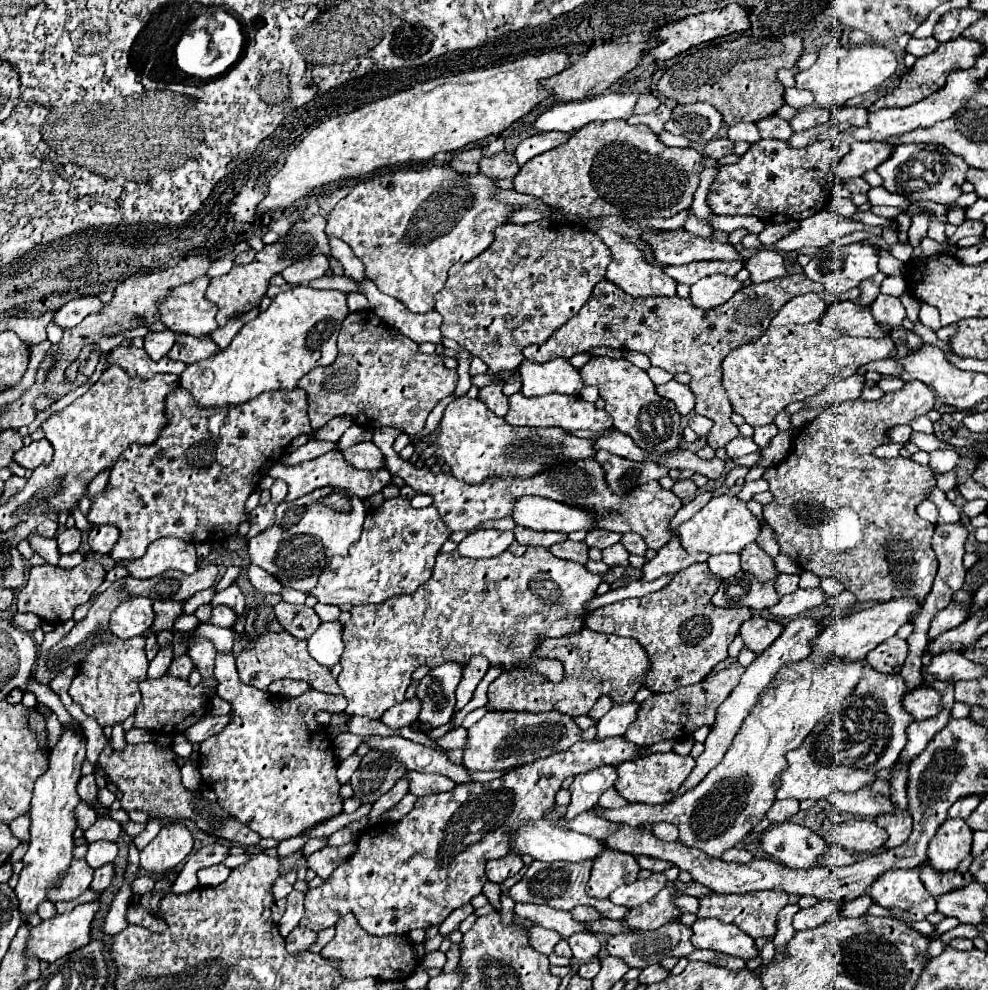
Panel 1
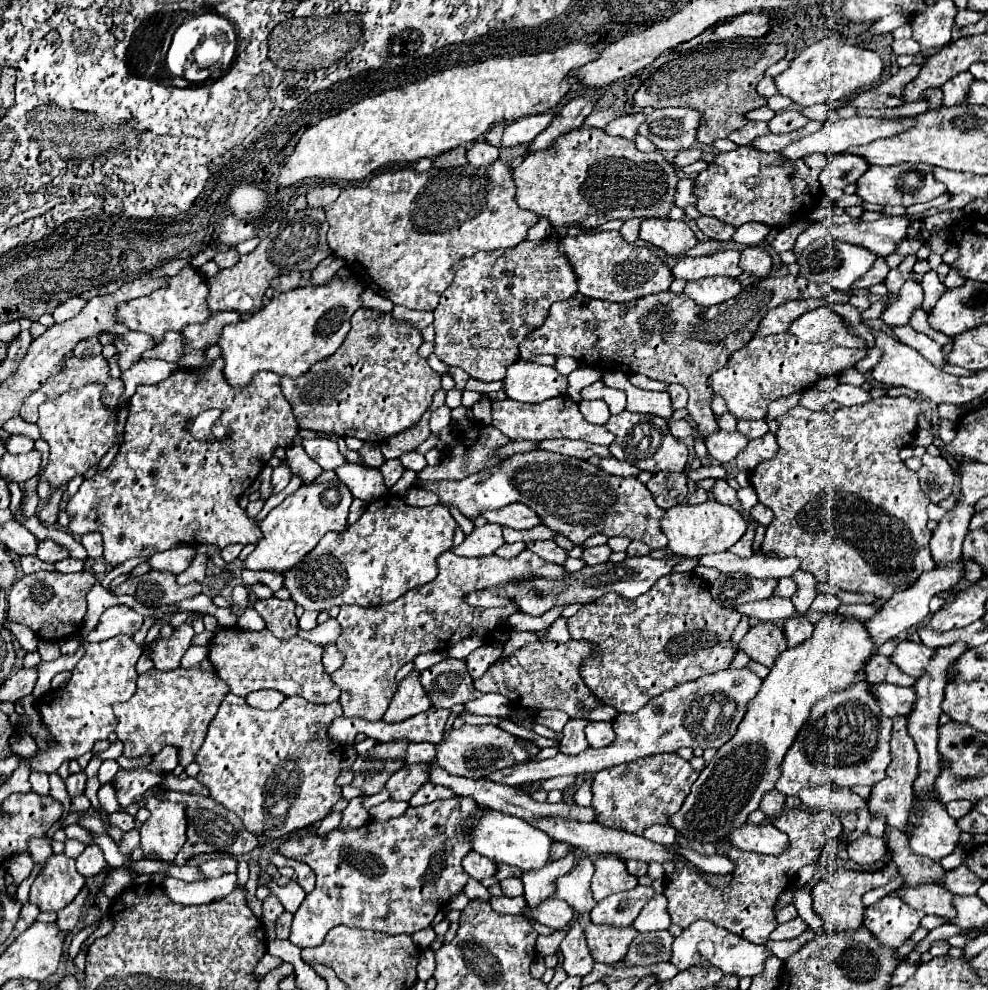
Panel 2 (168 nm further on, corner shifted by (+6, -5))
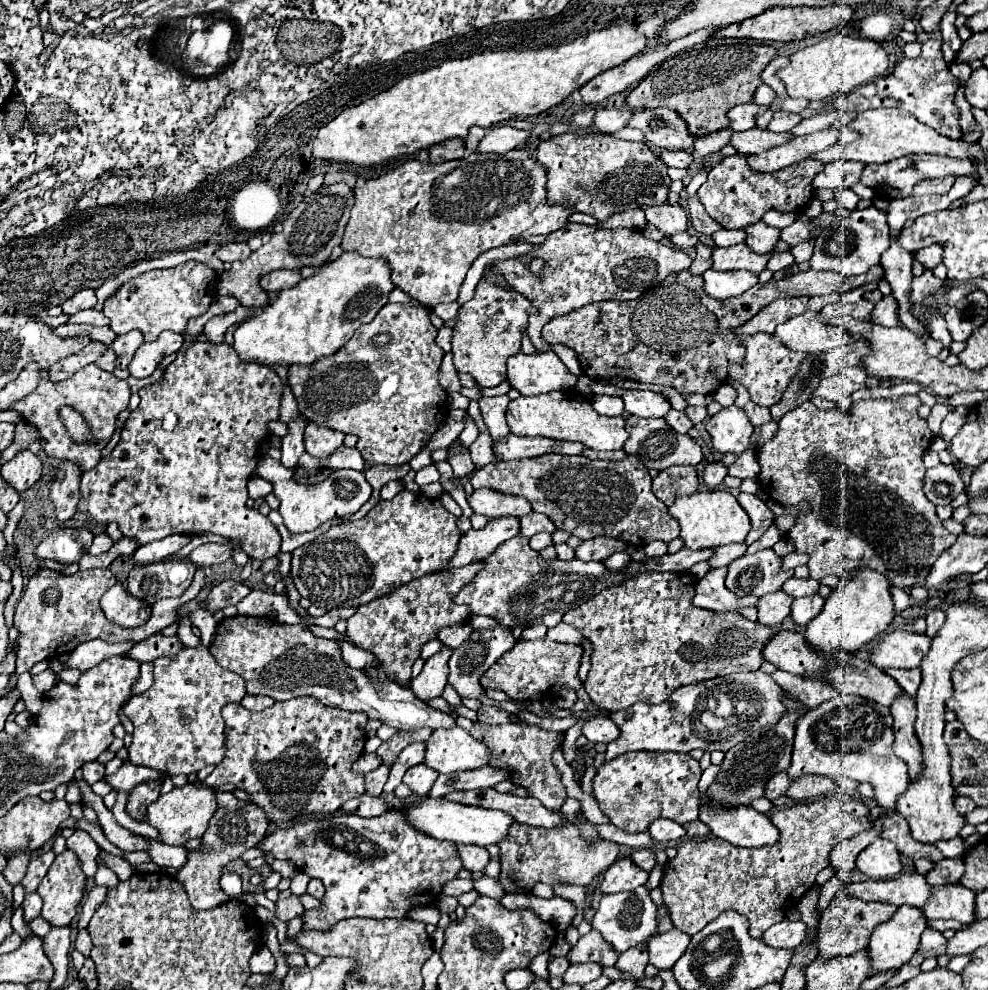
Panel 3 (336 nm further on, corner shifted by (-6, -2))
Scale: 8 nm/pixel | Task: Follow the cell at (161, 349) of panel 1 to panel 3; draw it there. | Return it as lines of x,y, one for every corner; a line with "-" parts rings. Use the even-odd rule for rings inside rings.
131,330
131,332
121,334
121,336
115,338
115,342
111,344
111,348
113,348
115,354
119,356
119,362
121,362
119,368
123,368
123,370
129,368
133,356
135,356
135,352
137,352
137,348
139,348
143,342
145,342
145,340
143,340
143,334
141,334
139,330

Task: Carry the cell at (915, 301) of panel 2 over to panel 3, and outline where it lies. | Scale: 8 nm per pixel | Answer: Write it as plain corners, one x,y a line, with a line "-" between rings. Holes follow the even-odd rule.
935,316
933,320
929,320
929,322
927,322
927,330
929,330
929,334
931,334
935,340
941,340
943,346
949,348
951,336
949,336
949,330
947,330
947,326
945,326
943,316

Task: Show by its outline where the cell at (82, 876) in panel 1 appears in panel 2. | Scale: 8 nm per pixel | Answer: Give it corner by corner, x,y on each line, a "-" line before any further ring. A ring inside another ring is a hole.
53,853
33,881
29,901
41,911
61,911
79,895
83,885
85,877
77,873
75,859
69,859
63,853

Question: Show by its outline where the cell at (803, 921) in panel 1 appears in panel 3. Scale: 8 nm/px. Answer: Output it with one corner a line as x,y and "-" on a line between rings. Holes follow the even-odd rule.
783,920
779,924
773,924
765,934
763,934
763,942
773,946
773,948
795,948
799,946
807,936
807,924
797,920

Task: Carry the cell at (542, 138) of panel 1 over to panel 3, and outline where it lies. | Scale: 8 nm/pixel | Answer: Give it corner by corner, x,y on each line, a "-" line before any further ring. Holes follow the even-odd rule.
693,32
693,36
685,36
681,40
675,40
673,44
647,48
645,52
629,58
627,62
607,70
607,72
595,76
591,82
587,82
581,88
581,102
585,106
591,106
591,104
599,104
599,102
607,100
609,96
615,96
615,94
623,92
631,84
643,80
653,66
661,64
671,54
675,54
675,52
679,52
683,48
689,48
693,44
699,44
699,42
705,42
709,34
711,32

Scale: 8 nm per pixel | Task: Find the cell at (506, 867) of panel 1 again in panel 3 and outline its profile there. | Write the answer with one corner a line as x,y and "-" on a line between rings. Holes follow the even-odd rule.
457,846
457,848
465,870
483,872
485,866
489,864
489,852
485,848
473,848
473,846

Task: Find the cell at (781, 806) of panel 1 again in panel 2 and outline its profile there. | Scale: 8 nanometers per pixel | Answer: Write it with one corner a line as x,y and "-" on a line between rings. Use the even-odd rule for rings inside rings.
773,789
773,791
765,793
765,797
761,799
761,807
759,809
765,815
773,817
773,815
777,815
783,809
783,803
785,803
785,795
781,795
781,793
777,793
777,789

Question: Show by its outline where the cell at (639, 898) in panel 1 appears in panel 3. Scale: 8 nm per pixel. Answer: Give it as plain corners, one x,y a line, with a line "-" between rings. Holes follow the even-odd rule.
639,886
639,888
631,890
631,892
619,892
619,894
603,896
591,926
595,930
599,930
601,936
609,944
613,944
613,948
617,948
617,952
623,952
623,950
627,950
631,946
637,946
647,936
657,932
655,914
657,914
657,906
655,906
655,902
649,896
649,888
647,886

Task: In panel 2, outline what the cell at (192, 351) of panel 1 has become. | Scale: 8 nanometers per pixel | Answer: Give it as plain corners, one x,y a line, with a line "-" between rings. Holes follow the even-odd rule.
169,331
161,343
157,343
153,349
145,351
143,359
163,359
163,361
177,361
183,353
183,337
177,331

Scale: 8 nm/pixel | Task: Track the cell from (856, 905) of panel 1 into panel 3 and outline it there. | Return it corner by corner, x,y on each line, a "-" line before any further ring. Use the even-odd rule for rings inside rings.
945,858
933,866
933,870
927,872
927,878
933,886
941,884
957,884
961,878
961,872
965,870
963,858

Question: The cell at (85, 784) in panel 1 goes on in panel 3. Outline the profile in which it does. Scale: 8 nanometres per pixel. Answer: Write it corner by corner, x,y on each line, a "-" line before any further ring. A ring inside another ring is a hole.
89,762
89,764
83,764
83,780
87,784
95,784
99,780
103,780
105,776
105,766
99,764
99,762

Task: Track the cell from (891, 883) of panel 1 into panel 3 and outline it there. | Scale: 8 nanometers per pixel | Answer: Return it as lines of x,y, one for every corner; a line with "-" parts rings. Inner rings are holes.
899,906
897,912
879,924
869,942
869,954
873,972
889,968
901,968
919,948
921,932
925,932
927,920
919,908

